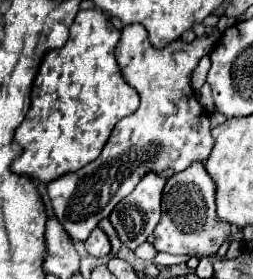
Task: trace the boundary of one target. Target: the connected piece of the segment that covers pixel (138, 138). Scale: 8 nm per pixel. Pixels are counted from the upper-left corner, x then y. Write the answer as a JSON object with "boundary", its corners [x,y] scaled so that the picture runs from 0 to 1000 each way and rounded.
{"boundary":[[[538,82],[482,97],[482,133],[466,147],[466,226],[490,283],[506,283],[506,297],[545,326],[553,384],[538,405],[458,441],[379,577],[190,656],[190,706],[213,763],[277,849],[332,864],[387,792],[427,778],[451,735],[530,685],[538,656],[569,627],[617,620],[672,642],[688,620],[743,606],[767,577],[806,584],[822,570],[846,527],[830,427],[775,355],[751,269],[783,219],[846,168],[862,133],[870,118],[846,111],[838,125],[806,125],[791,140],[775,133],[767,154],[700,140],[648,176],[609,176],[561,90]]]}

